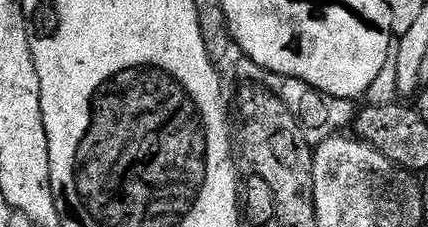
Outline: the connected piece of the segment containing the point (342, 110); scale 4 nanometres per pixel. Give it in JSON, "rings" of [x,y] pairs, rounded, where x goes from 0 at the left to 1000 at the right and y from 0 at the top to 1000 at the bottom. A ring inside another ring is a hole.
{"rings":[[[575,264],[561,273],[558,326],[568,339],[565,357],[577,370],[610,374],[629,405],[638,405],[638,423],[647,423],[647,441],[657,441],[657,458],[666,458],[666,476],[675,476],[675,493],[685,493],[703,599],[731,652],[748,643],[759,617],[785,604],[794,581],[808,577],[801,568],[808,555],[813,568],[827,542],[834,467],[822,436],[769,423],[759,405],[731,388],[731,370],[713,370],[713,352],[694,352],[685,335],[657,335],[647,317],[612,308],[598,273]]]}

